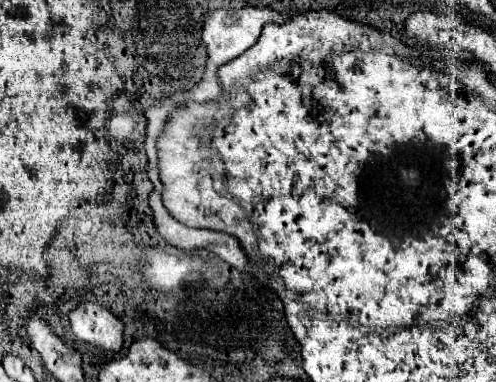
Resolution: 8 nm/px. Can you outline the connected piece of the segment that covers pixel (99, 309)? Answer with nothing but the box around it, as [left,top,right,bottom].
[69,304,123,350]

